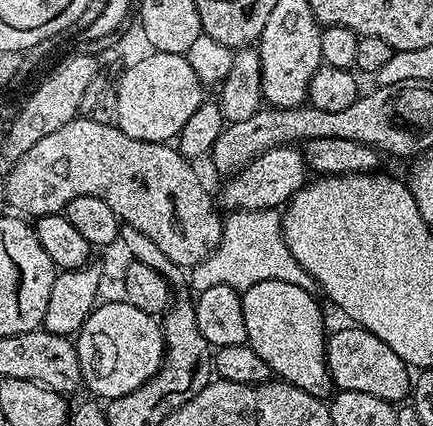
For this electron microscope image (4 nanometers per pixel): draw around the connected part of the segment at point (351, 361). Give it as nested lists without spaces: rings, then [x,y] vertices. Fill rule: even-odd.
[[[344,325],[337,332],[328,336],[325,344],[325,356],[329,366],[329,375],[333,379],[334,388],[355,393],[371,393],[371,397],[379,397],[394,405],[411,391],[411,368],[408,363],[387,345],[387,341],[379,341],[375,333],[371,333],[360,325]]]

